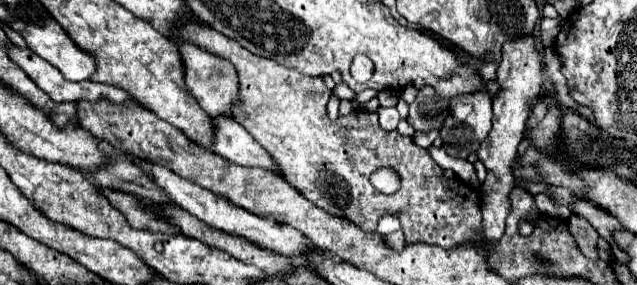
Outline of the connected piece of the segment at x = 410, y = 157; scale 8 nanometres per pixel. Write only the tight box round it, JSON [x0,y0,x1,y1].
[174,19,480,249]

